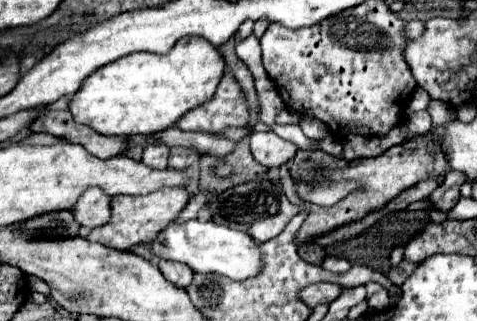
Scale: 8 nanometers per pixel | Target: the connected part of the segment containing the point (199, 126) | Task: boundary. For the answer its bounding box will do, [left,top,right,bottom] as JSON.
[177,73,249,133]

